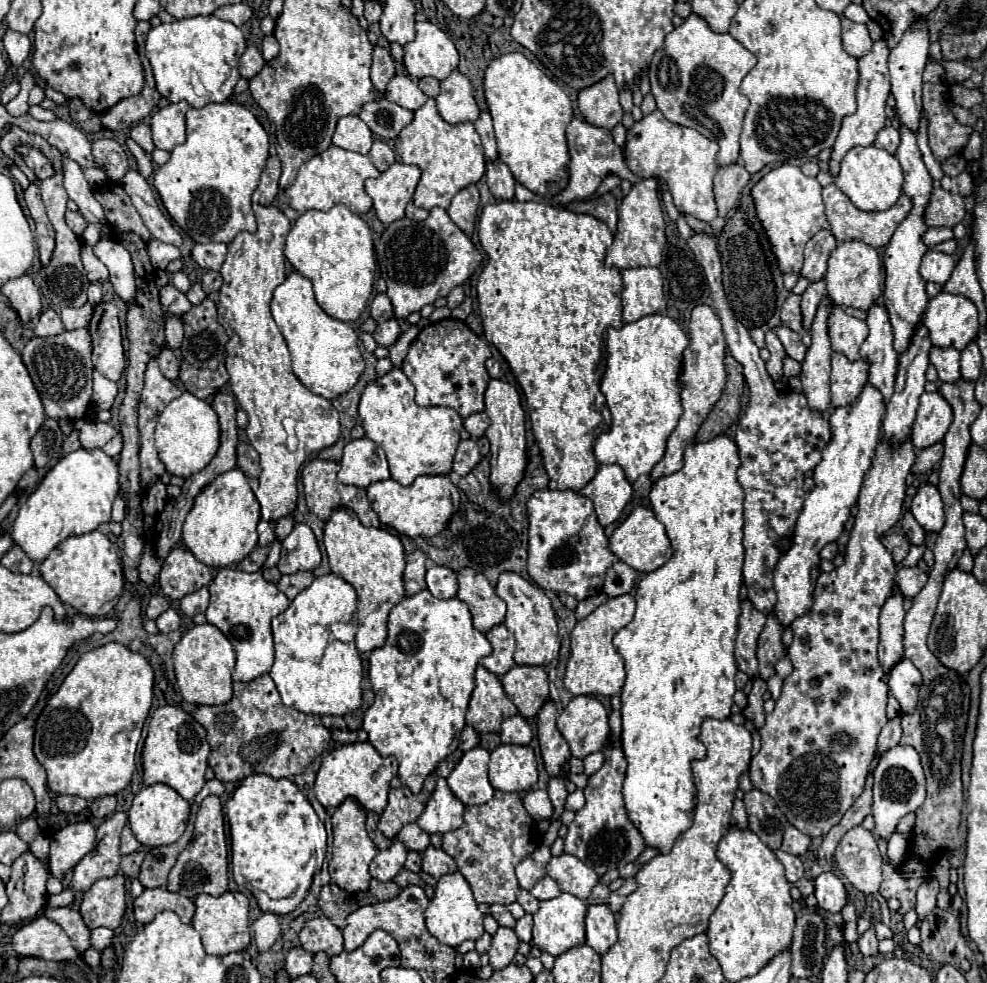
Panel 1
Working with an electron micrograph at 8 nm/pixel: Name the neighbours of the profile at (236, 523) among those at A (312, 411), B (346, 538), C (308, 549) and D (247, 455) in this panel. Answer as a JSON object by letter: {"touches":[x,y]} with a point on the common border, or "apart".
{"A":{"touches":[258,503]},"B":"apart","C":"apart","D":{"touches":[244,473]}}

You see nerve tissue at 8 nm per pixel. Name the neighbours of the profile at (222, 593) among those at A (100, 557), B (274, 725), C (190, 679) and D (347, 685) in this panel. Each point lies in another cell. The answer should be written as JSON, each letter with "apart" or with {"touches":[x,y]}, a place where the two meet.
{"A":"apart","B":{"touches":[251,679]},"C":{"touches":[230,643]},"D":{"touches":[272,636]}}

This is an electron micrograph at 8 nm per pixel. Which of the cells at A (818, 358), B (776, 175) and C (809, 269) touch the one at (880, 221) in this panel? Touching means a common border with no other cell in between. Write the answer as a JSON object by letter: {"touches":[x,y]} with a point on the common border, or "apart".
{"A":"apart","B":{"touches":[824,208]},"C":{"touches":[833,235]}}

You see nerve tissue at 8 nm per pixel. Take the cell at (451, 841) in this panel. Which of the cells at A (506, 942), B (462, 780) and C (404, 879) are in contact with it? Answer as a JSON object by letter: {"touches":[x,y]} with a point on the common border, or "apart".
{"A":"apart","B":{"touches":[483,803]},"C":"apart"}

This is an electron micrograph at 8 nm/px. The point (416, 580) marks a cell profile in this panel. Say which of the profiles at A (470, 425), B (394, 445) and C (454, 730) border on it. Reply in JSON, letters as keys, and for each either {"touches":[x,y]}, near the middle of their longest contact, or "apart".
{"A":"apart","B":"apart","C":{"touches":[416,593]}}

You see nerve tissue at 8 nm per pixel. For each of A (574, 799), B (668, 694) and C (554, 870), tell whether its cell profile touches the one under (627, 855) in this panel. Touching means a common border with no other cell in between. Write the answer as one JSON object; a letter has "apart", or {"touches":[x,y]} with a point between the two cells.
{"A":{"touches":[584,801]},"B":{"touches":[623,796]},"C":{"touches":[583,863]}}

